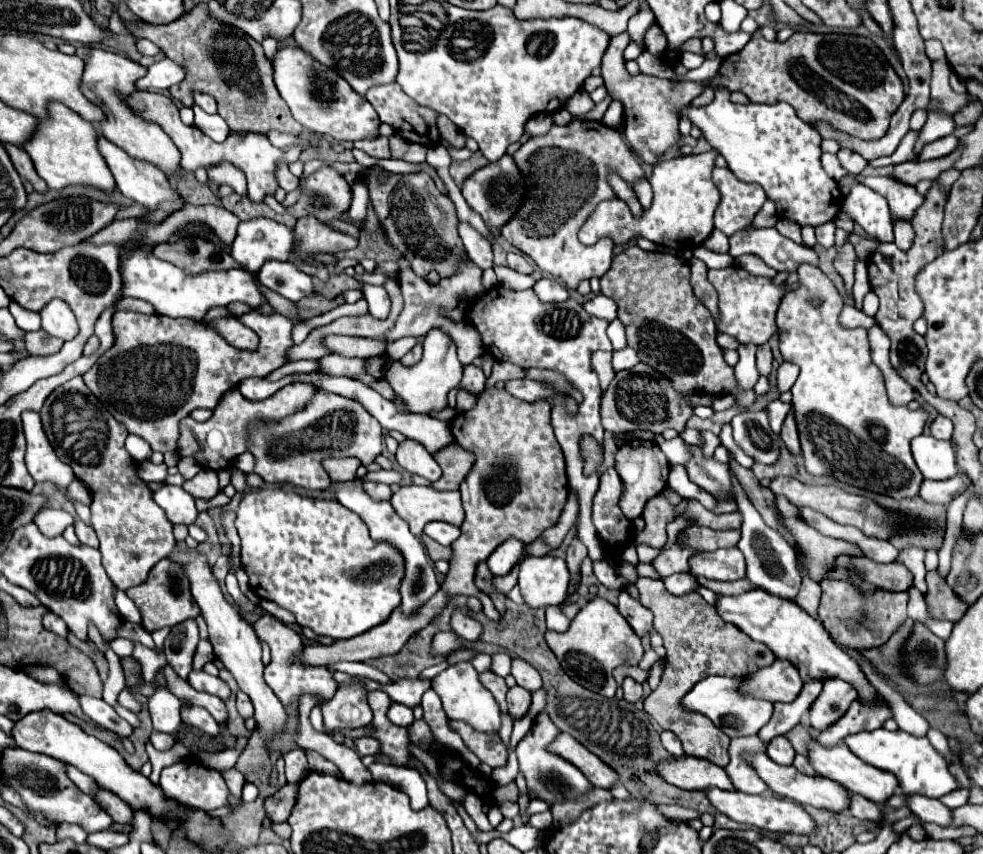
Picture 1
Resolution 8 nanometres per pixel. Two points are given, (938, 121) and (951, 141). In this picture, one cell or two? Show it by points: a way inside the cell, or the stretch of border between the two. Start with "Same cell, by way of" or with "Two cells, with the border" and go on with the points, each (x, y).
Two cells, with the border (918, 155), (921, 152), (921, 149), (923, 148), (924, 144), (927, 144), (931, 141), (935, 141), (935, 139), (946, 137), (947, 135), (953, 134)

